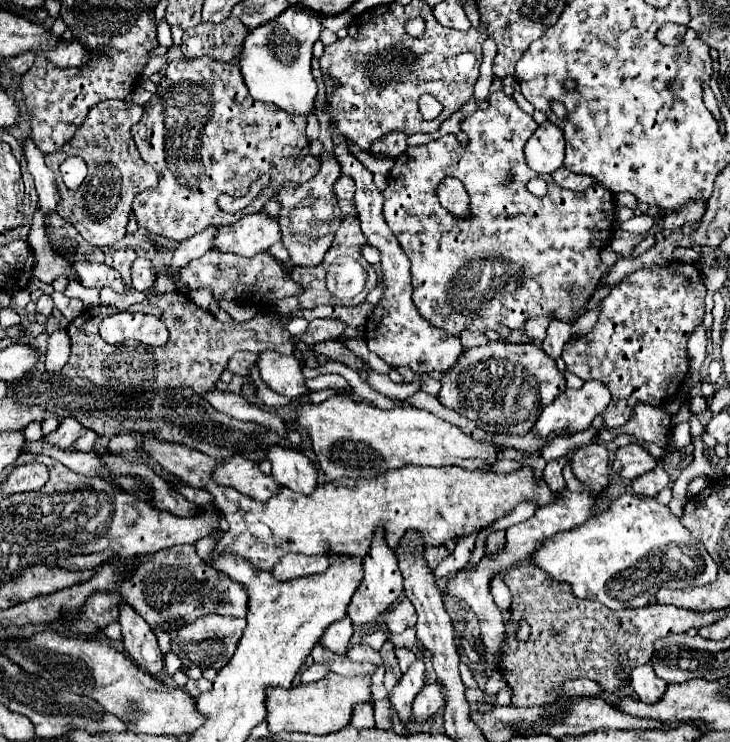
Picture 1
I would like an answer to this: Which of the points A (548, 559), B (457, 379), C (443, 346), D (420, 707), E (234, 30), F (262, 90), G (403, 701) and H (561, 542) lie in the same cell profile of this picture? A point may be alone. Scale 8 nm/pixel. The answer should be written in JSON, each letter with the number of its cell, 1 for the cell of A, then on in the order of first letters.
{"A":1,"B":2,"C":3,"D":4,"E":5,"F":6,"G":7,"H":1}

